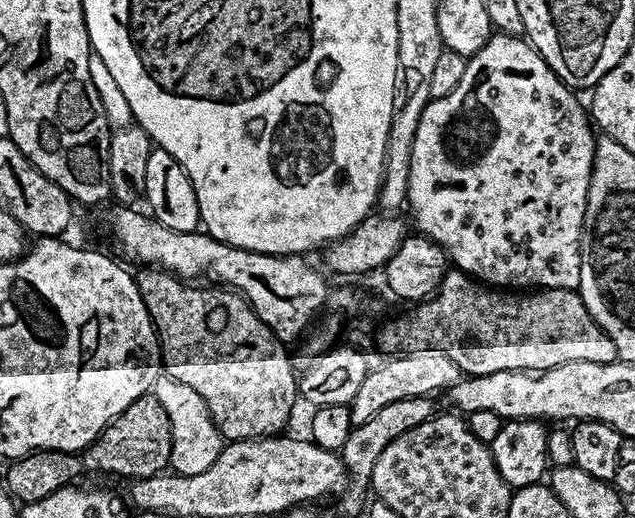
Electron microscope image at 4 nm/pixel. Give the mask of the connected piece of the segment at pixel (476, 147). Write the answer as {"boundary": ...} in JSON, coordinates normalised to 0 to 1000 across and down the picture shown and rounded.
{"boundary":[[[780,64],[750,106],[737,112],[732,143],[726,156],[720,156],[720,172],[713,172],[713,180],[701,180],[701,187],[680,191],[669,203],[663,230],[657,234],[655,263],[650,264],[639,398],[644,407],[647,400],[646,421],[650,425],[652,444],[680,461],[704,490],[706,502],[743,539],[780,558],[882,554],[902,562],[910,556],[915,542],[912,459],[918,448],[921,388],[928,373],[931,328],[937,317],[940,253],[928,228],[926,208],[920,201],[917,207],[906,183],[910,181],[880,154],[877,141],[871,141],[868,127],[849,108],[846,95],[828,73]]]}

